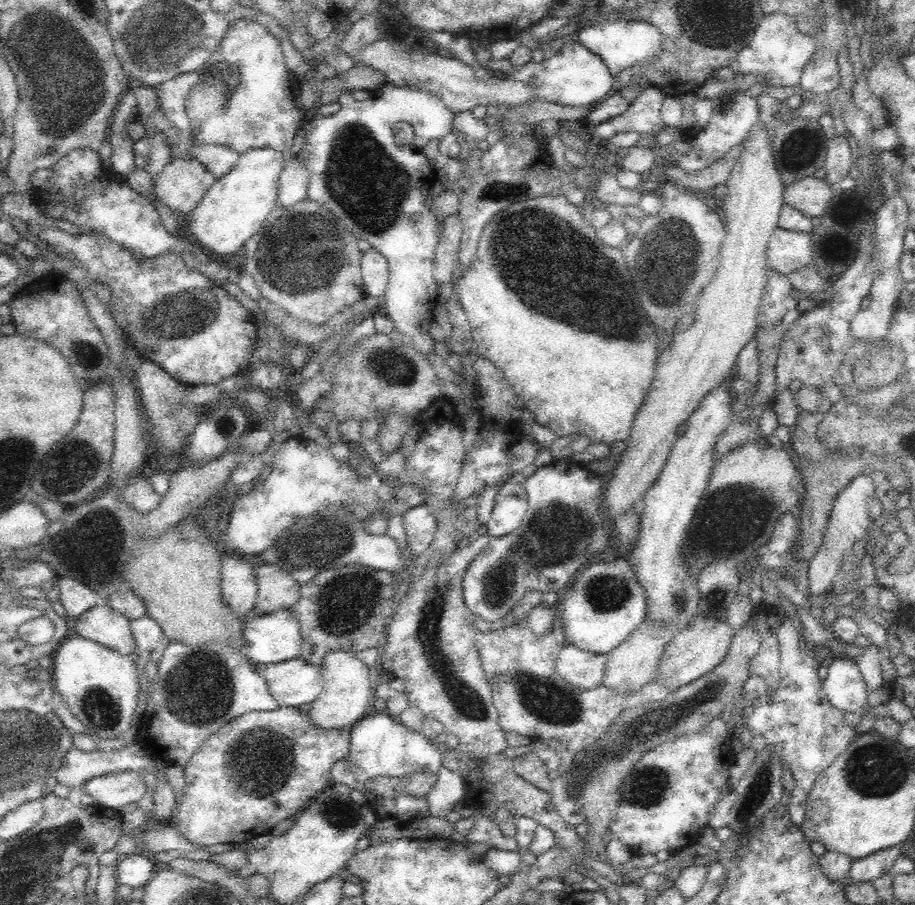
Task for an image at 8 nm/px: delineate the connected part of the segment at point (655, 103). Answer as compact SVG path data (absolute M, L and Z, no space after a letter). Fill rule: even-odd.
M647 87L629 104L626 112L591 126L596 132L594 137L603 144L619 132L647 132L656 136L665 126L661 119L661 108L666 97L667 94L659 88Z

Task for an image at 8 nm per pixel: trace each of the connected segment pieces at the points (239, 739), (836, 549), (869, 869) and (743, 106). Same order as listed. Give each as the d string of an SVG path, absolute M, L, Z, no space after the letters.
M278 707L276 710L271 711L254 711L248 712L247 715L239 716L232 719L226 726L220 728L219 732L212 734L208 741L205 741L195 753L195 756L184 766L186 787L182 800L178 805L178 814L175 816L172 822L174 826L182 833L184 838L188 839L192 844L200 847L208 848L214 846L214 844L224 844L224 842L230 845L236 842L248 843L252 838L270 833L270 830L274 828L280 822L294 816L297 812L305 809L310 800L313 799L320 791L325 790L326 786L332 785L331 771L334 764L346 758L349 754L349 744L351 740L351 729L344 728L344 730L338 730L337 728L330 731L324 731L322 728L318 728L312 724L310 717L306 712L302 712L298 708L294 707Z
M858 474L852 478L852 482L836 496L834 506L828 518L826 532L821 546L818 548L816 555L809 561L809 592L808 600L810 602L809 613L818 621L822 620L824 614L824 604L818 603L816 599L820 594L830 593L832 581L840 568L841 561L844 560L844 554L852 549L856 541L867 538L869 535L869 526L871 518L868 512L868 501L874 496L875 484L870 475Z
M892 846L892 848L878 850L870 856L853 860L849 880L852 882L873 882L885 874L889 874L899 854L899 846Z
M722 91L717 97L711 99L713 109L708 124L702 128L695 137L688 138L690 144L698 143L704 153L728 152L733 146L741 144L747 137L748 131L759 122L759 108L757 98L746 94L745 91Z

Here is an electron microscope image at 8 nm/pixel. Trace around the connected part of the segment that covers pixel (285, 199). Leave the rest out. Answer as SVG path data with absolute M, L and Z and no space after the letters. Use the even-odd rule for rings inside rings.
M297 155L282 169L278 181L277 204L282 208L294 206L307 195L309 172Z

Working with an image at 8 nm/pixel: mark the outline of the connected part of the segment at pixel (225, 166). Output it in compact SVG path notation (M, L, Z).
M190 141L191 156L199 160L216 179L228 174L238 162L240 153L224 145L204 144Z

